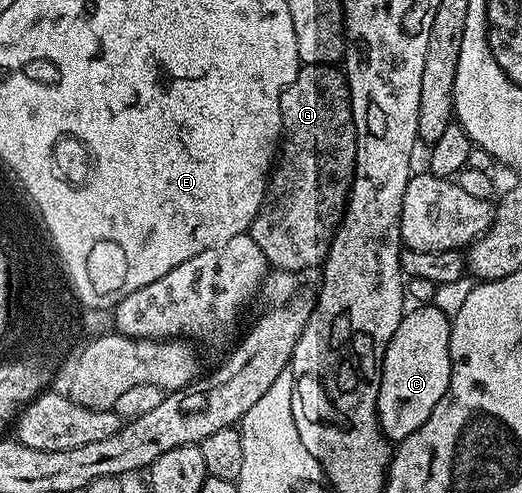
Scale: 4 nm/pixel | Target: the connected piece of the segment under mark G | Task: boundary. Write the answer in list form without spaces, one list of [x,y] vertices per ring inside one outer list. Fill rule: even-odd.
[[[302,64],[294,81],[282,91],[280,98],[280,118],[282,119],[282,135],[280,137],[280,151],[276,156],[269,181],[266,185],[266,193],[260,202],[260,210],[256,218],[250,224],[248,235],[254,239],[256,246],[264,250],[264,258],[271,269],[291,274],[306,272],[309,268],[317,269],[325,265],[326,255],[330,249],[330,240],[346,212],[346,201],[350,198],[350,183],[354,181],[354,167],[356,166],[356,126],[352,116],[352,102],[350,101],[350,84],[346,80],[343,69],[332,64]]]

